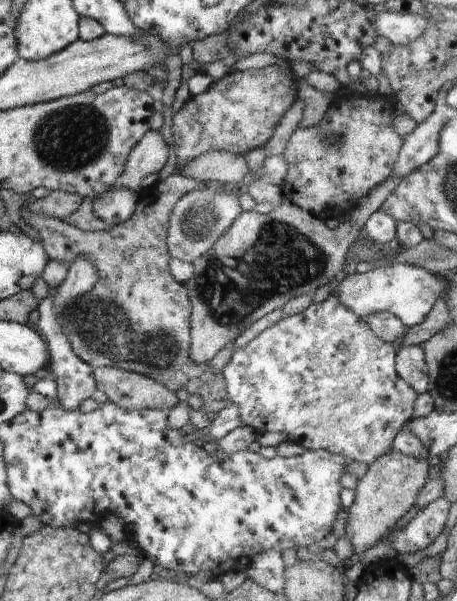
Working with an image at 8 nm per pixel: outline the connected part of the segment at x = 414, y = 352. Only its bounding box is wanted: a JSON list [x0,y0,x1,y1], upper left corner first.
[396,346,429,394]

